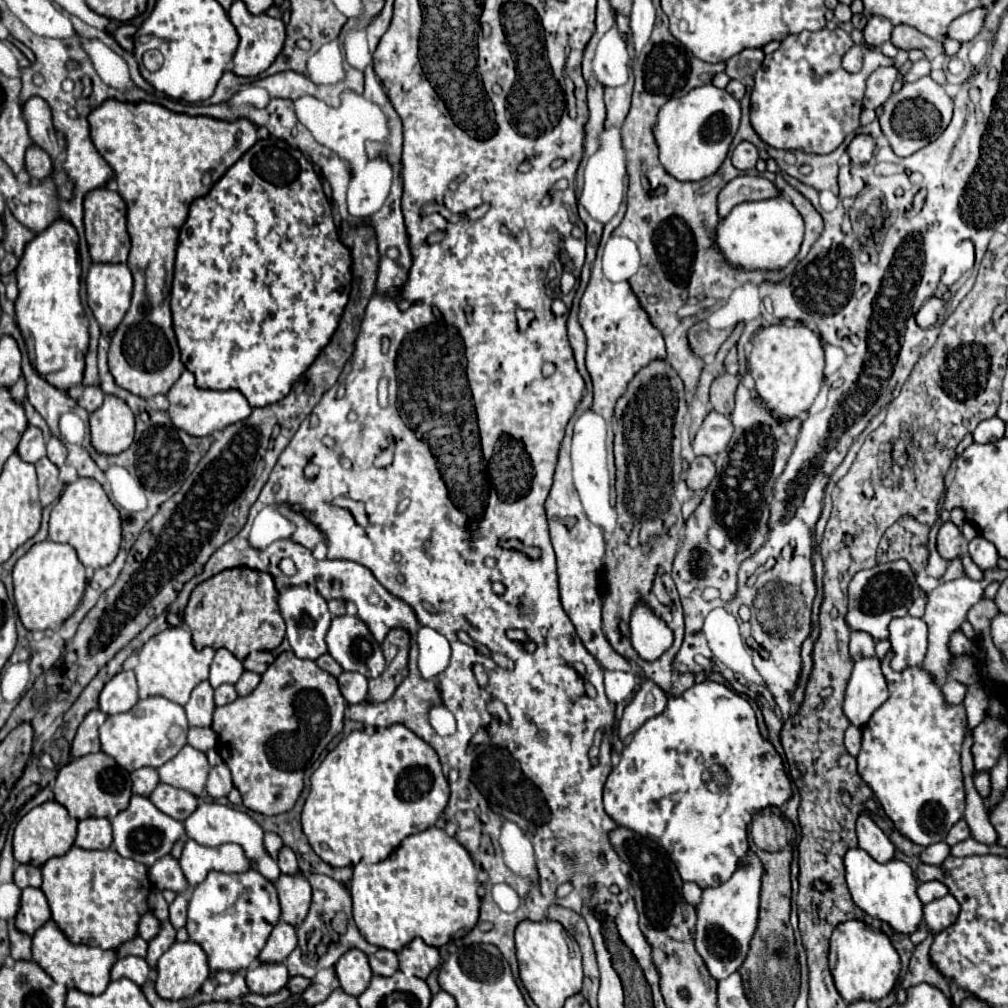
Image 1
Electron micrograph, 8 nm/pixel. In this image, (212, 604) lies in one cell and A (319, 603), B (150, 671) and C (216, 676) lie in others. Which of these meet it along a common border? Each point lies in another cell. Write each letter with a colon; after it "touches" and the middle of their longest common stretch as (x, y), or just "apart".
A: touches (281, 613)
B: touches (191, 640)
C: touches (230, 652)

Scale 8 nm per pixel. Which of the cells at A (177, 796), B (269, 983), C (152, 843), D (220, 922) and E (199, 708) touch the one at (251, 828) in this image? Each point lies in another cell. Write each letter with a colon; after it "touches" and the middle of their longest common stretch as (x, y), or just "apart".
A: touches (192, 810)
B: apart
C: touches (184, 829)
D: touches (262, 874)
E: apart

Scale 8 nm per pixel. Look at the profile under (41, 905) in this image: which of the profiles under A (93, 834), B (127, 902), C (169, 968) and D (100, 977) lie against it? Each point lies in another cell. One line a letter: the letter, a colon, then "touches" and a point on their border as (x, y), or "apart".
A: apart
B: touches (47, 901)
C: apart
D: touches (40, 926)

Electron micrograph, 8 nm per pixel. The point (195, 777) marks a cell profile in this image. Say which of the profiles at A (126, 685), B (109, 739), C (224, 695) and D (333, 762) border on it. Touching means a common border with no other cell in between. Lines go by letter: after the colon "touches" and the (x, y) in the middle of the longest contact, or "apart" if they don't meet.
A: apart
B: touches (172, 756)
C: apart
D: apart

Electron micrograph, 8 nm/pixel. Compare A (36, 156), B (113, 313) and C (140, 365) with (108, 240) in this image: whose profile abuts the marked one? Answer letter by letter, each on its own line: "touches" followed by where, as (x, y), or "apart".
A: apart
B: touches (109, 262)
C: touches (126, 221)

